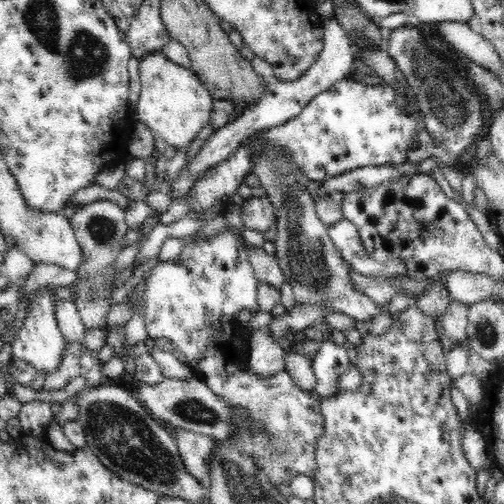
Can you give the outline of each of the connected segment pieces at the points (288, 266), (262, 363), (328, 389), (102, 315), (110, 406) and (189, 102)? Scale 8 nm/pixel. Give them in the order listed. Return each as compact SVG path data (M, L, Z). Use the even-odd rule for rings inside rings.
M280 153L265 154L265 161L254 165L254 174L258 176L261 187L266 191L266 200L271 202L275 214L276 260L282 269L285 280L288 280L294 294L295 304L325 304L335 313L342 312L354 320L368 324L376 315L392 317L414 302L410 297L398 293L389 302L389 311L377 307L366 293L362 293L352 282L350 267L344 263L342 256L329 235L329 228L316 215L315 195L306 186L310 184L306 176L291 164L290 158Z
M266 327L254 331L248 343L248 365L256 375L274 376L285 369L286 345L270 337L270 331Z
M322 341L311 365L315 376L314 392L317 398L322 401L326 397L333 397L337 395L338 376L350 368L348 350L334 342Z
M98 200L84 206L73 207L70 217L69 222L80 246L80 251L82 251L82 257L84 257L81 265L75 270L78 273L78 280L73 286L78 316L85 326L85 330L107 327L106 318L110 312L110 298L116 289L114 280L118 278L118 273L110 266L116 262L121 253L118 240L122 240L128 231L124 209L116 202Z
M100 385L84 388L74 395L74 401L78 403L78 411L80 411L78 420L84 425L86 431L87 449L98 457L104 467L112 470L120 479L150 490L158 494L159 498L182 498L188 502L208 499L209 491L204 489L202 484L198 483L198 480L193 478L184 467L171 429L152 418L128 385L119 387Z
M160 51L142 56L138 72L142 85L137 103L138 121L160 136L168 146L173 146L174 150L186 148L198 132L211 122L215 99L210 91L191 68L170 62Z

